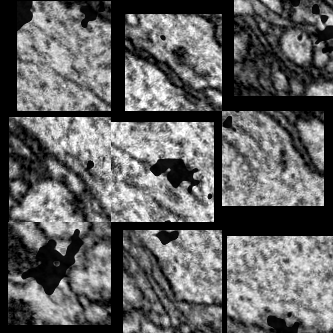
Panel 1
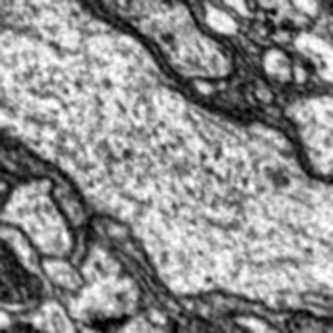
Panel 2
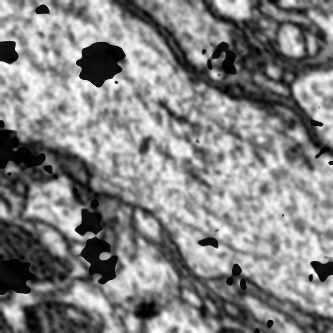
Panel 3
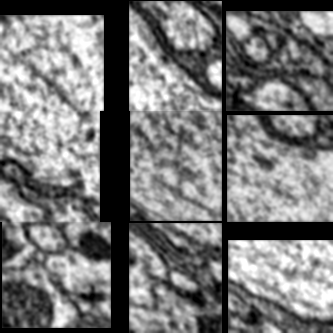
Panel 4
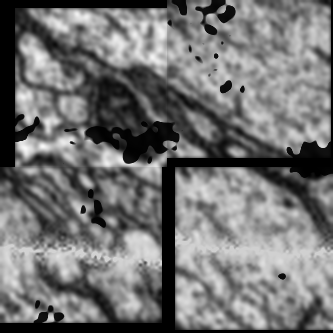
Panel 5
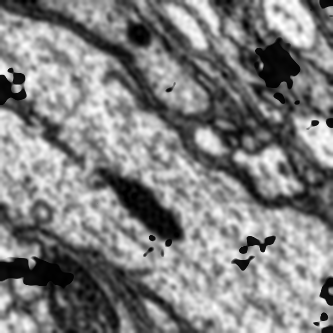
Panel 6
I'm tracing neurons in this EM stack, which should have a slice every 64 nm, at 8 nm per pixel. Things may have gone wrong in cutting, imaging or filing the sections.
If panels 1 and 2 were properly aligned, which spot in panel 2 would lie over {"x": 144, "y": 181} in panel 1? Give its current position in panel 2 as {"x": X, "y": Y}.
{"x": 156, "y": 170}

